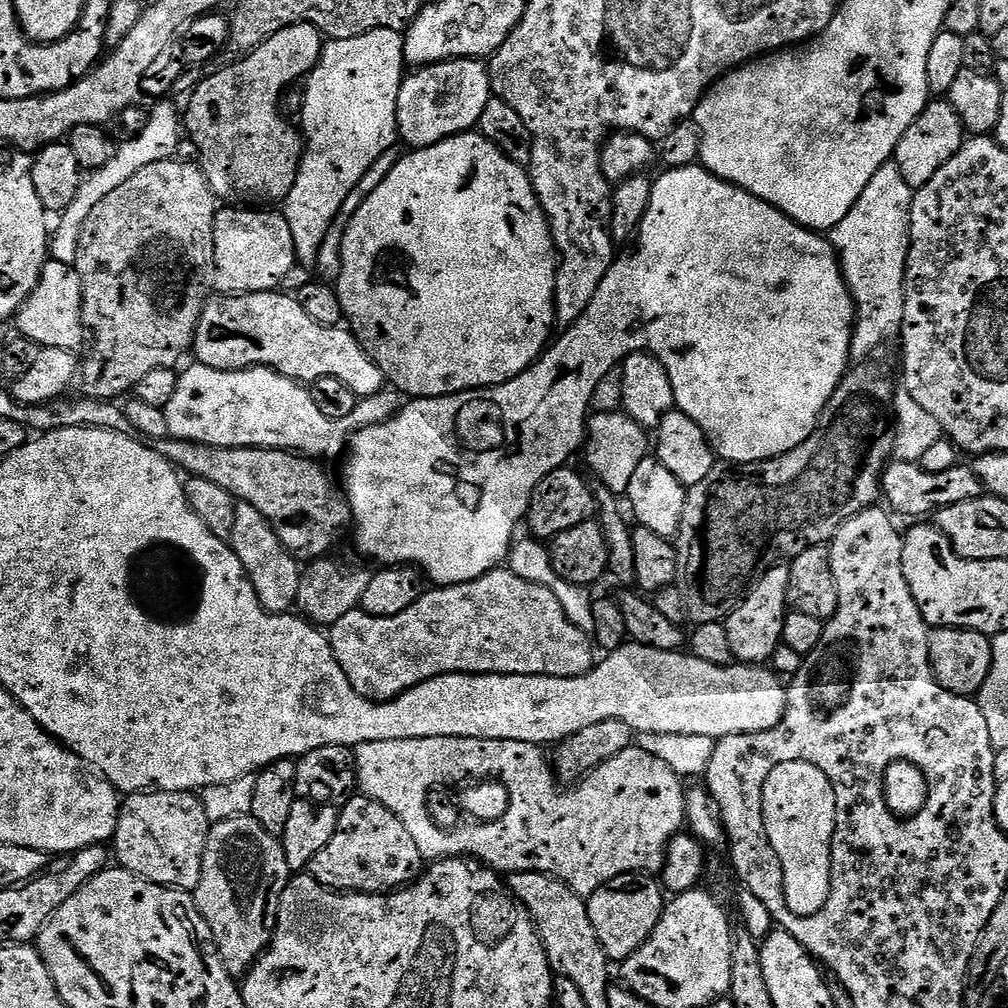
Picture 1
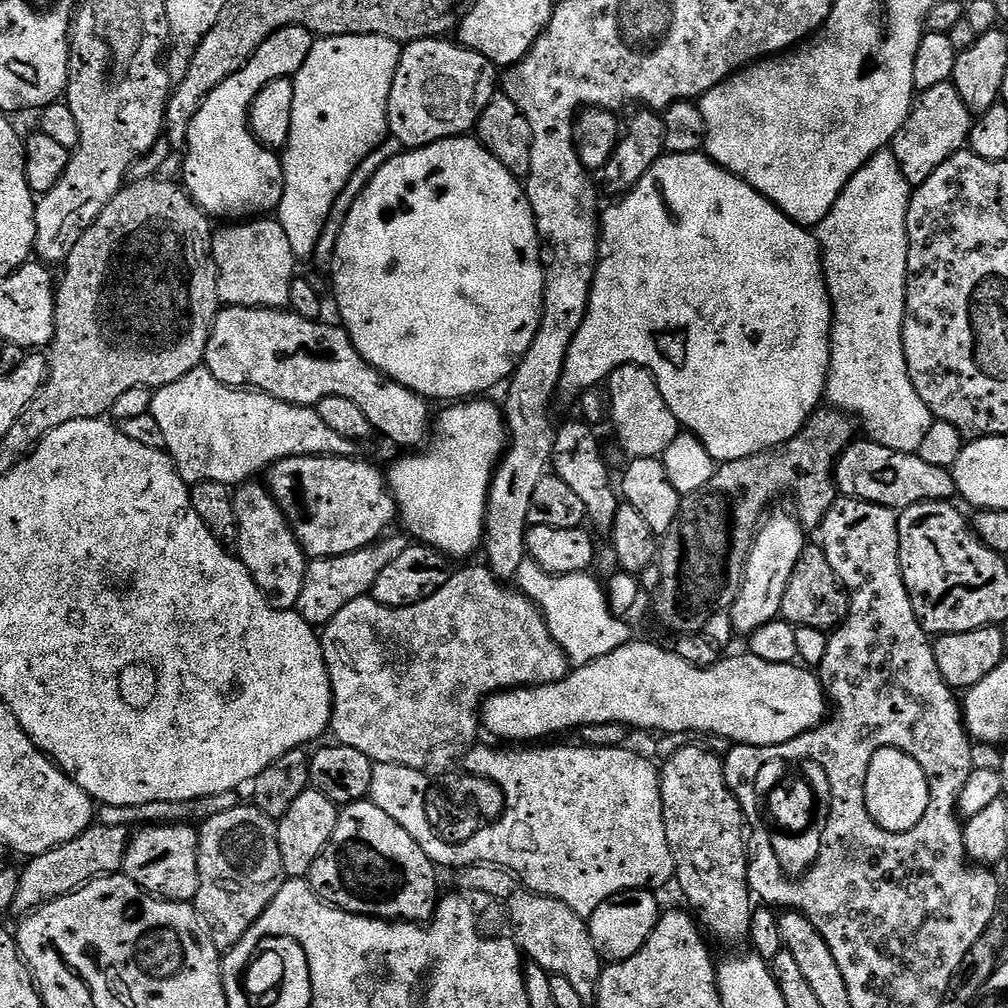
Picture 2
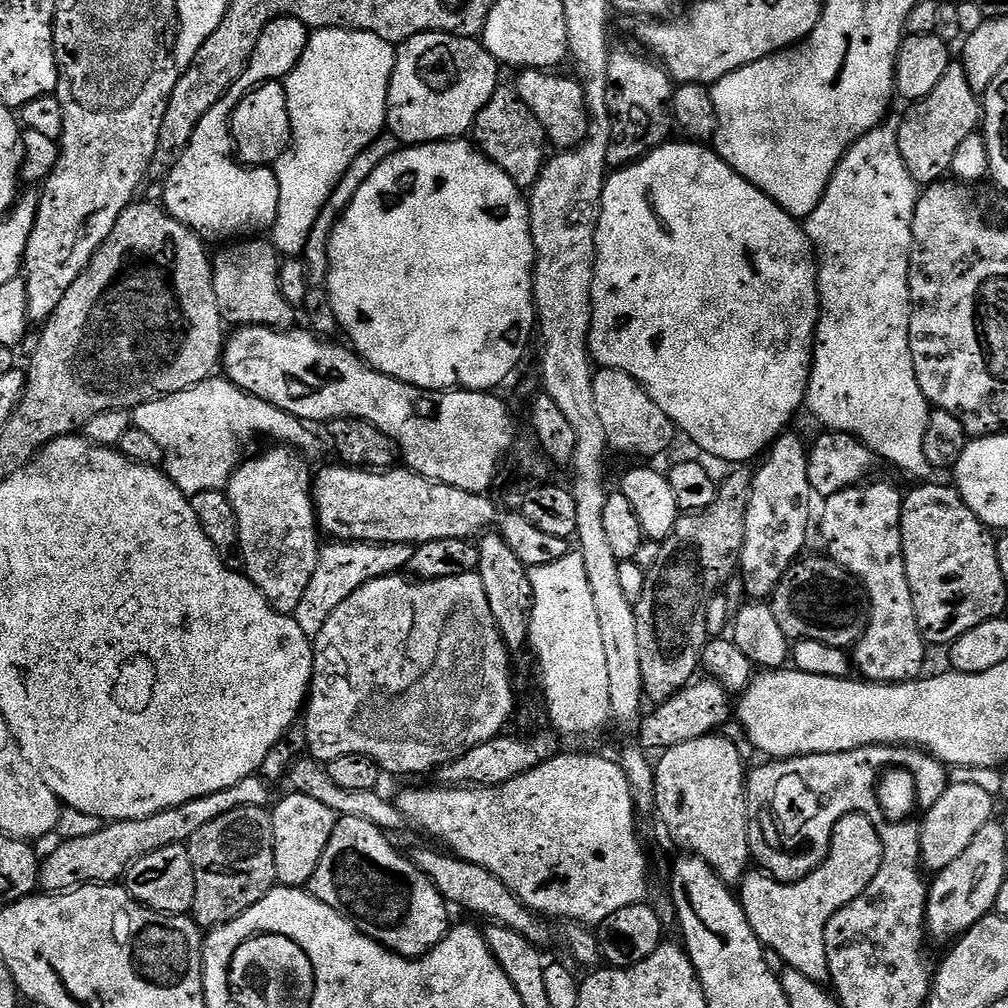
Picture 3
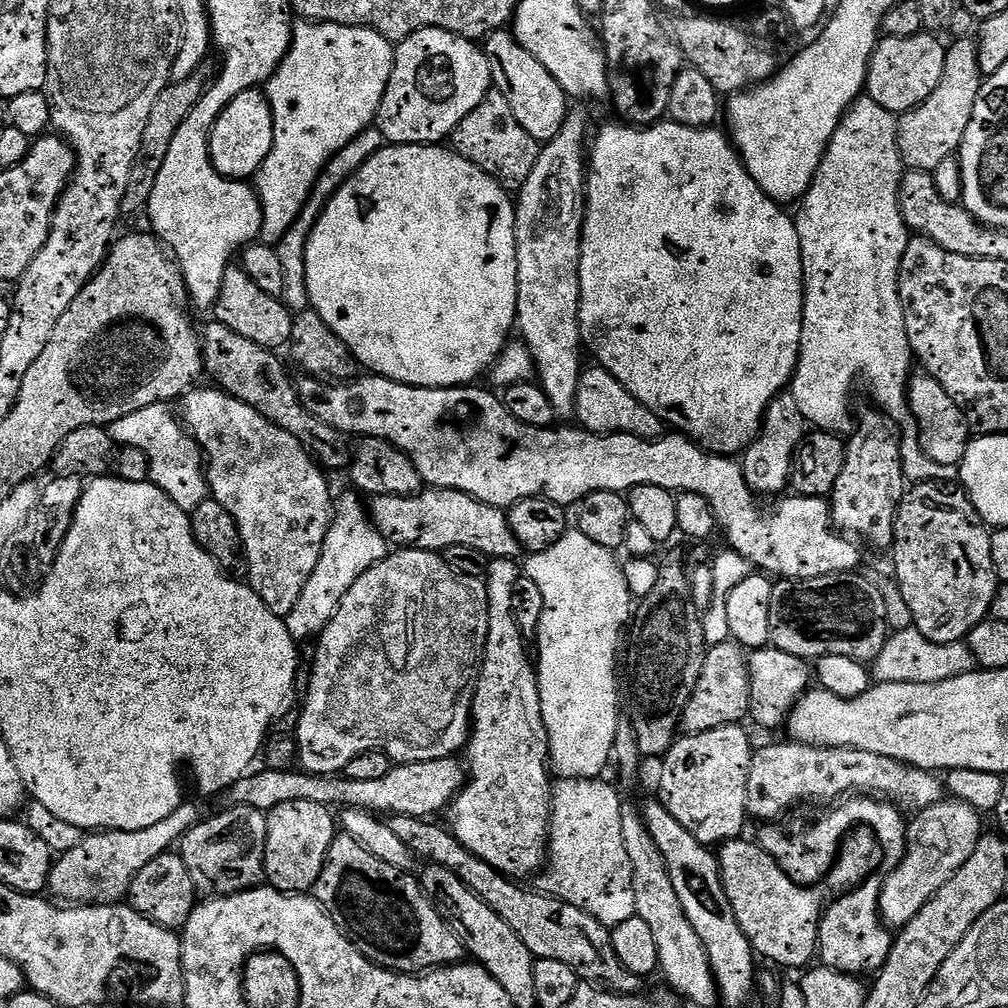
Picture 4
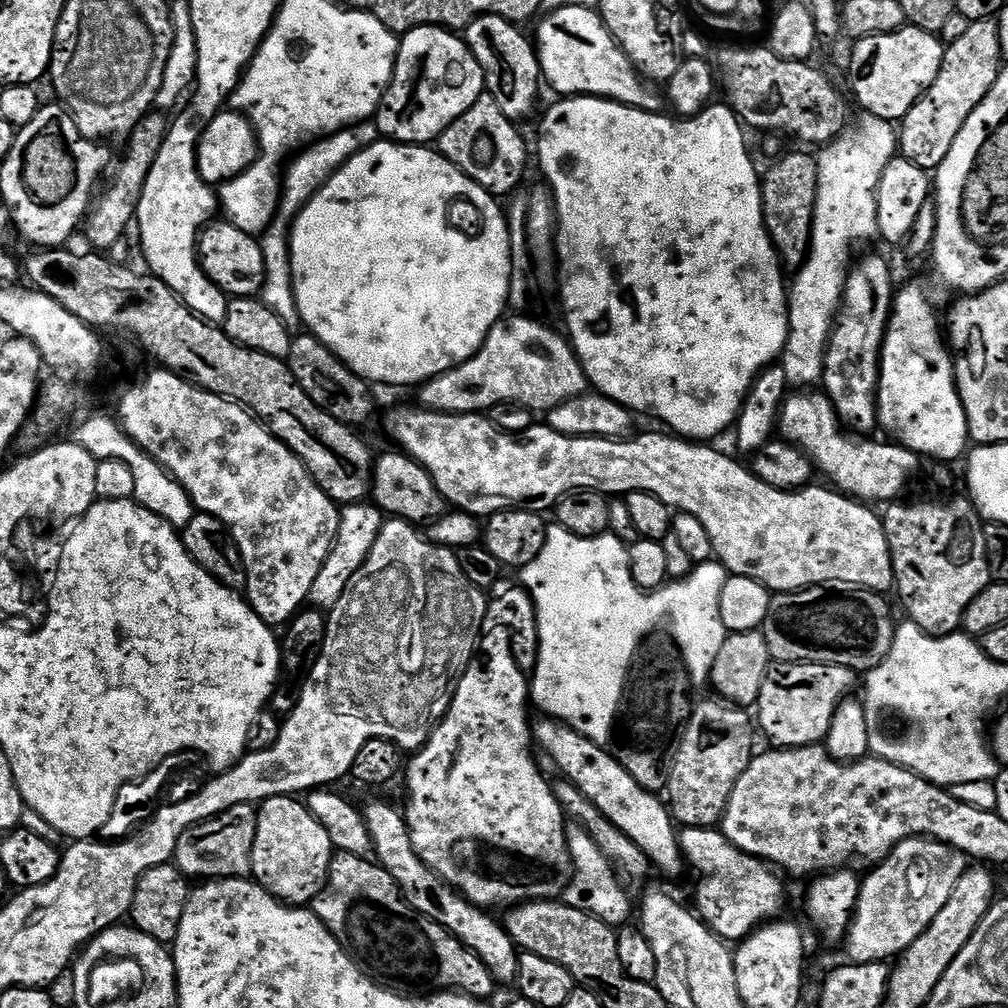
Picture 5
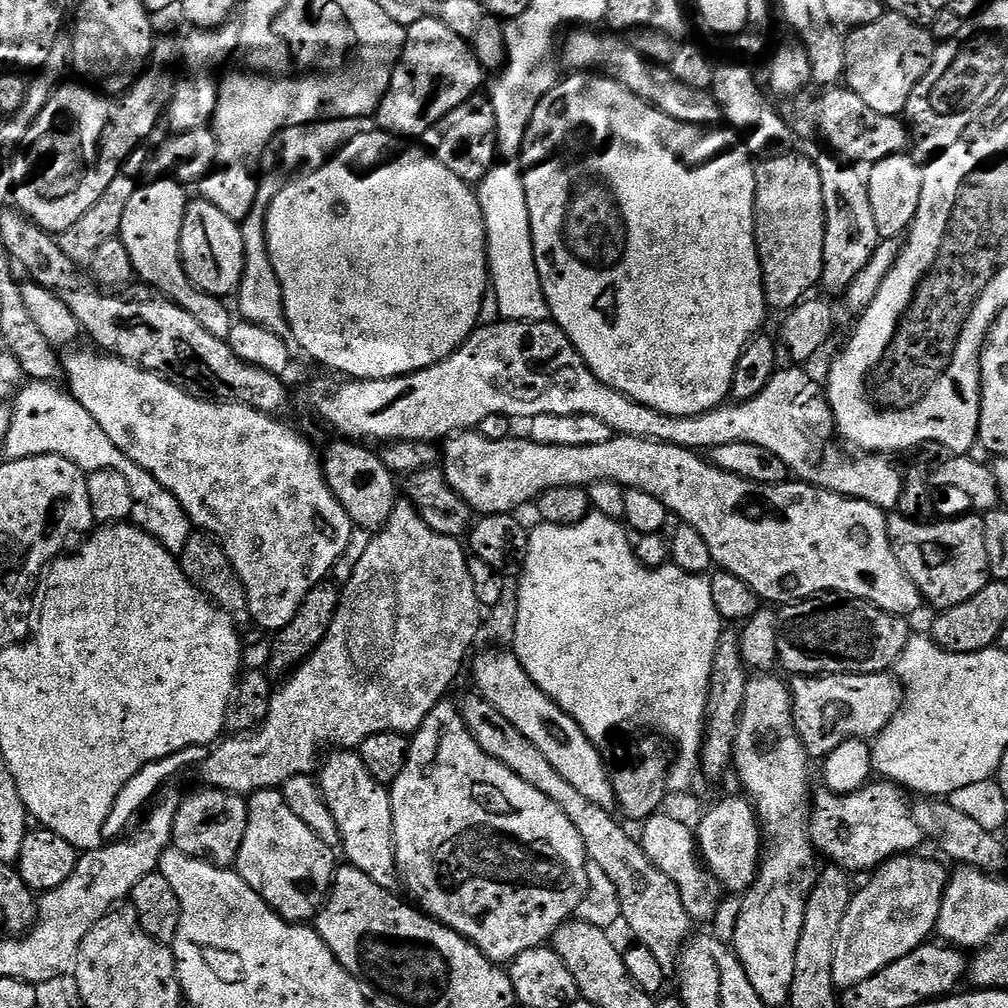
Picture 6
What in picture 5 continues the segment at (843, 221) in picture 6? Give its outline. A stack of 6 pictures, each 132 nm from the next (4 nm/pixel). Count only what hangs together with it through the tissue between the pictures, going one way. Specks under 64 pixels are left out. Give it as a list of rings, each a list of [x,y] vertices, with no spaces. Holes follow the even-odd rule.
[[[864,256],[851,265],[848,280],[844,283],[844,300],[840,303],[840,315],[828,339],[828,349],[824,352],[824,374],[822,391],[832,400],[841,425],[856,434],[872,434],[878,428],[880,410],[878,393],[880,390],[880,351],[884,349],[884,334],[892,319],[894,307],[894,287],[892,272],[880,256]]]

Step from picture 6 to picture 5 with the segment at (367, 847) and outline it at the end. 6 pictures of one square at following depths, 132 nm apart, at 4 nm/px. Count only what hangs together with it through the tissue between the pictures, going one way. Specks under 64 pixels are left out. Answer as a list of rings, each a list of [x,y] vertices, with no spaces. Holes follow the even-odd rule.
[[[372,800],[368,805],[363,805],[362,811],[366,826],[370,830],[375,859],[381,868],[392,875],[394,882],[398,882],[401,894],[408,899],[408,905],[426,918],[441,924],[447,932],[458,937],[471,952],[478,954],[478,958],[482,958],[482,962],[490,970],[492,979],[497,985],[515,985],[520,952],[516,943],[508,937],[507,927],[492,917],[495,915],[470,903],[455,888],[451,888],[441,876],[434,874],[430,866],[420,861],[410,842],[408,822],[399,807],[396,809],[394,805],[387,804],[384,800]]]

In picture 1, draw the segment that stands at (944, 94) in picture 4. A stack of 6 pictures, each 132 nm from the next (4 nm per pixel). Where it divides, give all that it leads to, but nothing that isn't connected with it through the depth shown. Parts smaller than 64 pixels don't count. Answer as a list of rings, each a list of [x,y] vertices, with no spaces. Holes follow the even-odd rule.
[[[936,98],[925,106],[922,114],[914,118],[914,122],[910,122],[906,134],[902,134],[896,147],[894,162],[902,178],[906,178],[908,185],[915,190],[926,186],[926,182],[930,182],[930,178],[934,178],[934,174],[938,174],[938,170],[942,170],[942,166],[946,166],[946,162],[954,158],[954,154],[958,154],[965,139],[964,123],[958,118],[954,106],[950,106],[947,99]]]

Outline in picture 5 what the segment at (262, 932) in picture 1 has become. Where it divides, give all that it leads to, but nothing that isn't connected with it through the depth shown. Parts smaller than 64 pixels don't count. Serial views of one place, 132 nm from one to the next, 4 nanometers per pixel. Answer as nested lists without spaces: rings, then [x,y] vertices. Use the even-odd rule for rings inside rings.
[[[243,804],[186,829],[182,838],[178,838],[174,857],[176,867],[196,882],[251,877],[254,836],[258,834],[256,814],[253,805]]]

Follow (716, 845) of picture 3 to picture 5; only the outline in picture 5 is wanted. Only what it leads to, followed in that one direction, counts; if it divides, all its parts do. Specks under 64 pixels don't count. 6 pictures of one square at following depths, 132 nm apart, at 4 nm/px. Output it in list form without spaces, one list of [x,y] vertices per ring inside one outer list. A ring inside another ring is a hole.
[[[711,698],[695,705],[672,763],[666,800],[673,820],[684,828],[716,828],[723,821],[730,794],[751,762],[754,720],[739,704]]]

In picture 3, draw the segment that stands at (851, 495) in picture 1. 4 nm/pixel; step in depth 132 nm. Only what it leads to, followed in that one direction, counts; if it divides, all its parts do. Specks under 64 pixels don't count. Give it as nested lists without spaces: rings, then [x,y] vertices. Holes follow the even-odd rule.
[[[732,470],[716,489],[714,502],[701,512],[681,515],[667,540],[660,545],[658,562],[647,569],[642,598],[634,601],[638,622],[638,651],[642,657],[642,682],[644,695],[653,705],[664,704],[687,684],[693,683],[702,664],[704,647],[709,642],[707,632],[707,608],[712,597],[737,575],[740,555],[746,534],[746,510],[752,493],[753,473],[748,470]]]

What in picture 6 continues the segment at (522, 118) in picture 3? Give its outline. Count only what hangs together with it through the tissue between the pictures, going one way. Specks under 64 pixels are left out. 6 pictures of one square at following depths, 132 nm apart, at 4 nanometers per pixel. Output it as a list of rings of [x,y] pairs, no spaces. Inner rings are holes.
[[[477,94],[470,97],[462,106],[454,106],[446,118],[434,122],[430,130],[426,130],[422,137],[425,149],[446,170],[458,174],[466,183],[476,186],[491,170],[492,165],[498,160],[498,118],[494,118],[494,106],[487,95]]]

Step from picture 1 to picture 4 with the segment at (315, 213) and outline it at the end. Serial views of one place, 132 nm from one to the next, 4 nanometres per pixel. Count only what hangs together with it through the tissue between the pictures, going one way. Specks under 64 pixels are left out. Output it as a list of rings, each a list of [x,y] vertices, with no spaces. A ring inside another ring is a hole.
[[[300,22],[293,27],[292,45],[278,70],[266,82],[270,110],[273,112],[273,148],[263,169],[254,177],[256,197],[261,200],[262,220],[259,239],[273,246],[284,237],[283,229],[270,229],[274,222],[296,220],[302,206],[312,193],[312,186],[320,179],[320,172],[338,148],[354,142],[358,134],[373,127],[386,86],[390,82],[393,41],[382,38],[372,28],[355,28],[341,24]]]

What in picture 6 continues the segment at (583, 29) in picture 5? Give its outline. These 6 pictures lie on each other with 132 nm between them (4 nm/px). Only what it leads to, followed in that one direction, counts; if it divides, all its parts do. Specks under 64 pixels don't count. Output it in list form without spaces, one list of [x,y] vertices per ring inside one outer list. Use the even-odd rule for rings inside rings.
[[[596,30],[569,31],[562,40],[563,63],[567,67],[569,64],[572,70],[602,70],[608,79],[618,81],[626,90],[630,90],[630,94],[642,98],[651,108],[657,108],[662,114],[683,124],[716,126],[721,123],[719,104],[711,91],[694,90],[692,86],[686,86],[686,82],[678,82],[671,67],[649,62],[631,43],[623,44],[620,41],[623,39],[607,35],[600,37]]]

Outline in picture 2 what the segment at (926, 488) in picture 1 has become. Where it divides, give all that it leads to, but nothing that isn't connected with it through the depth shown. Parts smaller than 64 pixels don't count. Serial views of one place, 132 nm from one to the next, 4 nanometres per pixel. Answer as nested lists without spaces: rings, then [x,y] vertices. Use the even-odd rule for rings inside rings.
[[[863,439],[849,444],[836,464],[836,486],[841,497],[855,497],[878,506],[903,510],[935,500],[951,501],[957,495],[956,483],[949,469],[930,466],[930,462],[922,462],[915,452],[890,450],[871,439]]]

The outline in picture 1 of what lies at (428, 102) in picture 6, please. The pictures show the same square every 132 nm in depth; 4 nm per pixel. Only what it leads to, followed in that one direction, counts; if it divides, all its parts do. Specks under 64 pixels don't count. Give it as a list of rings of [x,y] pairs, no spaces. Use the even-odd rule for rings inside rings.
[[[480,58],[444,60],[440,64],[425,64],[409,71],[400,83],[398,106],[396,107],[396,130],[401,141],[405,140],[409,149],[429,148],[451,136],[473,131],[486,110],[486,102],[493,99],[492,80],[488,77],[488,65]]]

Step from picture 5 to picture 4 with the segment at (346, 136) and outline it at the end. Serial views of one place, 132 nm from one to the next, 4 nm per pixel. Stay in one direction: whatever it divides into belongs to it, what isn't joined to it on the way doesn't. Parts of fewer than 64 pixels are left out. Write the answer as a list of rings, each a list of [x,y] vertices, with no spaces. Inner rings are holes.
[[[373,126],[366,129],[362,134],[358,134],[358,138],[354,138],[354,142],[350,142],[346,146],[338,148],[336,153],[329,159],[328,165],[320,172],[320,179],[313,184],[312,193],[302,206],[302,210],[296,220],[291,221],[291,223],[283,229],[284,237],[280,240],[279,244],[275,245],[275,249],[278,258],[282,258],[282,282],[284,283],[284,295],[282,299],[293,313],[307,312],[310,308],[308,291],[306,290],[306,246],[308,245],[310,234],[322,214],[324,205],[327,204],[328,199],[330,199],[330,197],[332,197],[373,154],[385,147],[385,144],[384,135],[380,133],[379,128]]]

